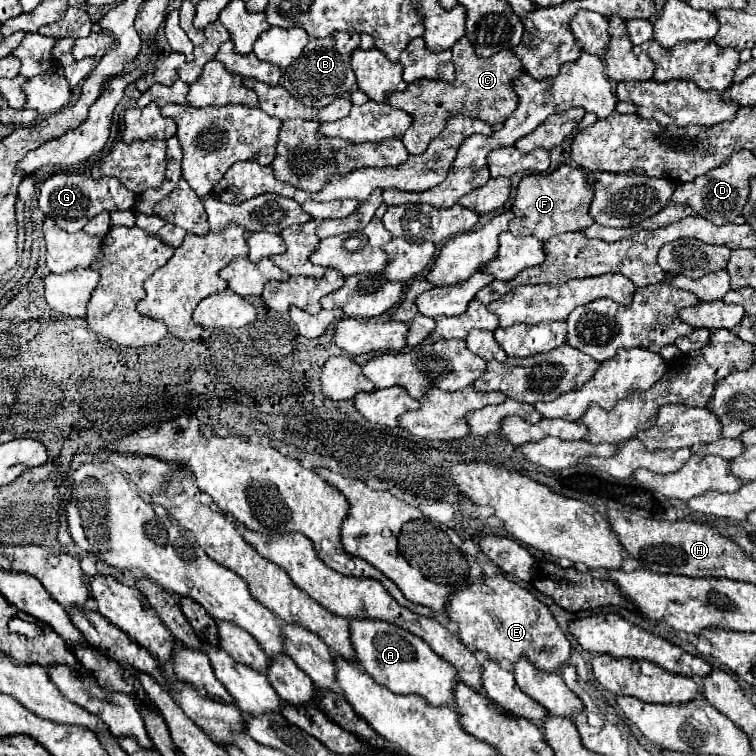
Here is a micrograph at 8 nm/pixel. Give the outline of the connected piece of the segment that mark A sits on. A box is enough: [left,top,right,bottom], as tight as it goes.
[350,619,456,705]

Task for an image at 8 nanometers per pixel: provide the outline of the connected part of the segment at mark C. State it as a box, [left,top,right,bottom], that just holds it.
[388,37,524,155]

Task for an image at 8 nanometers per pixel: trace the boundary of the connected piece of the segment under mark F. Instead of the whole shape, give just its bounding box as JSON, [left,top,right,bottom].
[510,165,594,241]

